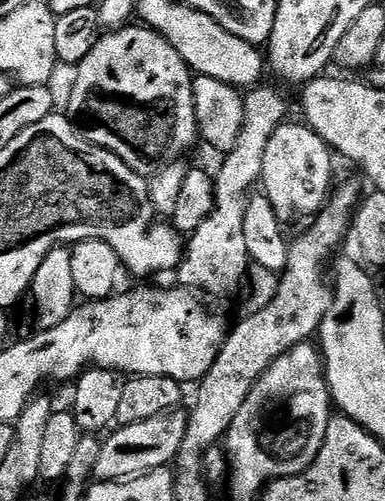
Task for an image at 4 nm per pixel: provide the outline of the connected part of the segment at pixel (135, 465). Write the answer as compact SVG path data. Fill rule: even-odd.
M176 410L168 412L166 416L149 418L145 422L116 427L110 433L112 436L103 440L101 455L97 458L97 466L93 473L94 479L99 482L118 480L141 476L144 472L151 472L154 468L168 467L179 455L179 447L185 438L187 429L187 418L186 411Z

